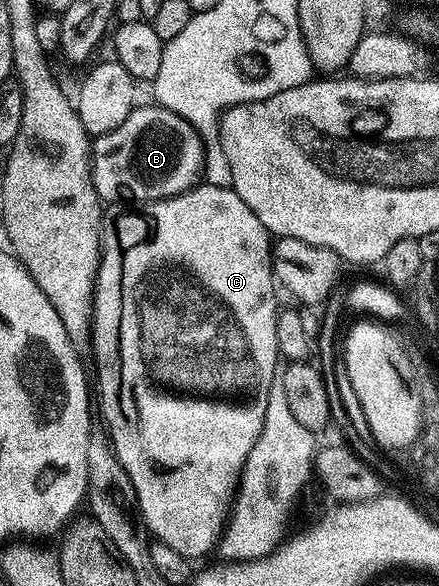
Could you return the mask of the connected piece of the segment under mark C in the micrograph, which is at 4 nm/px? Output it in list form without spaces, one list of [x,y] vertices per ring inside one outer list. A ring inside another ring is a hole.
[[[205,183],[197,184],[191,189],[187,189],[184,193],[179,193],[176,197],[171,197],[165,201],[150,201],[141,204],[139,207],[120,207],[128,209],[120,209],[113,217],[109,216],[102,226],[102,252],[100,254],[100,270],[96,272],[96,295],[94,298],[94,308],[92,311],[92,352],[96,357],[96,375],[100,379],[100,405],[104,408],[104,421],[106,432],[112,442],[112,446],[116,449],[118,459],[122,463],[122,467],[126,467],[126,475],[130,475],[130,479],[134,483],[134,491],[136,498],[140,504],[140,516],[151,536],[155,540],[166,543],[166,547],[174,547],[174,551],[178,551],[184,557],[189,559],[197,559],[196,557],[204,557],[211,549],[217,548],[218,542],[223,538],[226,532],[226,526],[230,521],[230,514],[234,508],[234,498],[238,493],[240,478],[244,471],[244,464],[250,455],[250,451],[254,447],[254,443],[262,435],[262,431],[266,428],[264,424],[264,416],[266,415],[266,403],[268,396],[272,390],[272,381],[278,375],[278,365],[276,369],[276,361],[281,360],[280,348],[278,347],[278,335],[276,334],[276,314],[278,312],[278,304],[276,305],[276,289],[277,282],[274,280],[272,271],[272,245],[270,244],[270,234],[264,224],[258,219],[258,215],[254,215],[254,211],[250,211],[250,207],[246,207],[246,203],[242,203],[242,199],[236,194],[235,189],[227,189],[226,187],[214,187]]]

